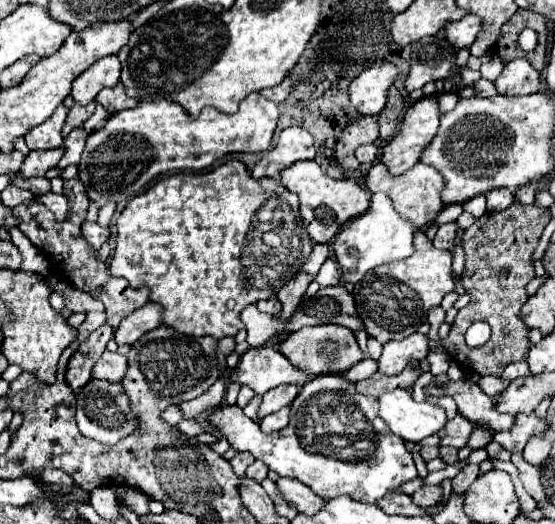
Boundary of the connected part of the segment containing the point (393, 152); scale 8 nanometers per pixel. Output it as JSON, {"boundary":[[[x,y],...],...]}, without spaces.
{"boundary":[[[433,95],[415,101],[405,111],[399,131],[383,145],[381,151],[381,161],[387,165],[391,175],[401,175],[419,161],[421,151],[437,133],[439,115],[437,99]]]}

